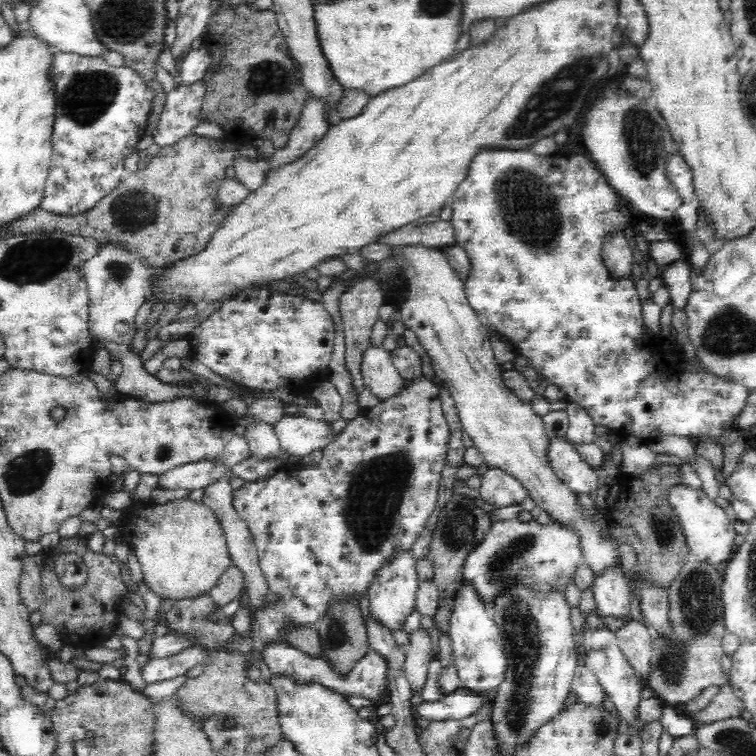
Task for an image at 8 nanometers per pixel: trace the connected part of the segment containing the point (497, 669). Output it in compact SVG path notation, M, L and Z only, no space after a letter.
M462 580L462 584L456 588L456 594L452 596L448 635L461 687L471 692L493 694L504 682L507 657L489 605L480 598L474 585L465 580Z

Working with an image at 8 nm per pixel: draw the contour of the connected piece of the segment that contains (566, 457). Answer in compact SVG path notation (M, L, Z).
M566 438L549 440L546 459L552 471L575 494L592 496L598 490L596 471L582 460L576 446L568 443Z

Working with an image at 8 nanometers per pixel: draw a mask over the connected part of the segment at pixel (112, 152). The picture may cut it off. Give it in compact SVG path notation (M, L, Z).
M53 50L48 75L54 89L55 118L51 134L53 145L50 168L41 207L55 215L76 216L94 208L99 200L120 185L125 173L124 159L147 134L155 90L134 68L126 64L119 68L108 65L100 55L82 56L75 52Z

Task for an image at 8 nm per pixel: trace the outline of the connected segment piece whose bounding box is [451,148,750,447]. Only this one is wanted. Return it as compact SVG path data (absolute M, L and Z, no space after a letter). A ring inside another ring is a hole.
M530 148L524 150L489 150L482 151L476 154L472 159L468 177L458 185L458 188L454 191L454 194L451 194L452 198L452 216L451 223L454 227L455 234L455 242L460 246L464 247L464 250L467 250L468 258L470 259L471 269L468 278L466 279L465 285L465 293L468 299L468 302L471 304L471 307L477 312L478 316L481 317L484 321L488 322L493 326L494 330L499 335L503 335L507 338L508 342L512 344L514 349L516 350L518 355L526 356L526 359L530 360L530 364L538 371L540 376L545 379L549 384L556 385L560 391L563 393L564 398L567 403L576 404L581 408L586 410L586 413L592 418L595 426L606 426L606 428L612 430L613 432L620 431L624 429L633 435L634 437L638 437L643 441L650 441L655 439L655 437L663 435L663 436L682 436L683 438L688 438L695 443L700 441L700 436L706 436L706 438L710 438L712 442L716 442L721 446L725 446L729 440L724 439L724 436L727 436L734 427L734 420L736 417L742 412L743 408L747 406L746 400L750 395L750 389L748 387L742 385L742 383L736 383L734 381L728 381L728 379L724 379L718 374L714 374L699 361L698 364L690 364L690 360L688 362L686 359L681 359L678 354L682 355L684 358L684 353L681 349L681 346L678 347L669 347L670 342L668 339L664 339L663 336L658 335L653 339L652 335L648 335L646 333L647 329L644 327L644 322L642 321L642 304L640 303L640 298L636 293L635 285L632 282L628 282L622 280L620 278L613 278L611 276L611 272L607 269L607 266L604 264L602 254L602 242L604 242L604 236L608 232L612 230L621 230L626 228L631 223L631 217L624 215L619 209L619 205L617 204L617 192L608 184L605 176L600 172L600 170L595 166L595 164L591 161L590 156L585 152L578 153L577 155L565 156L564 154L557 153L551 155L536 155L533 151L530 151Z

